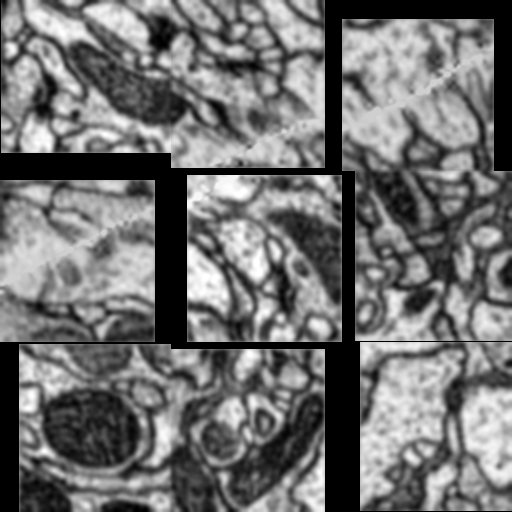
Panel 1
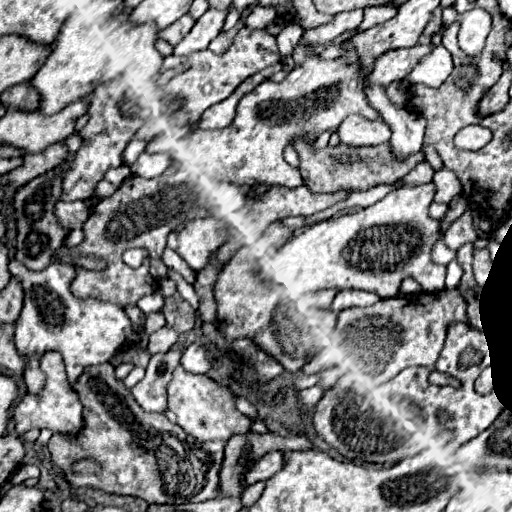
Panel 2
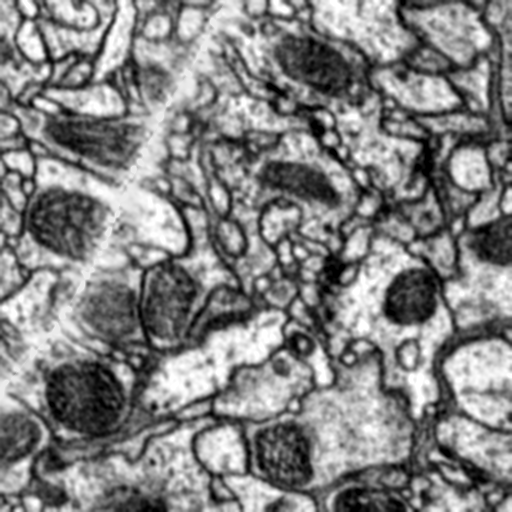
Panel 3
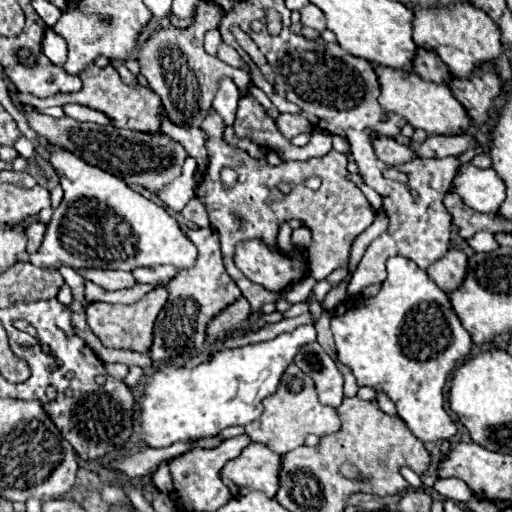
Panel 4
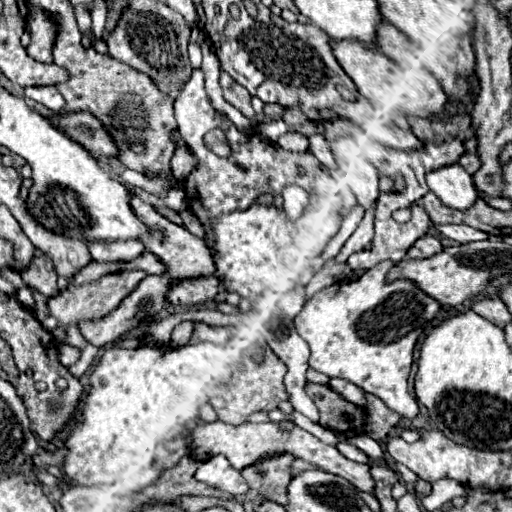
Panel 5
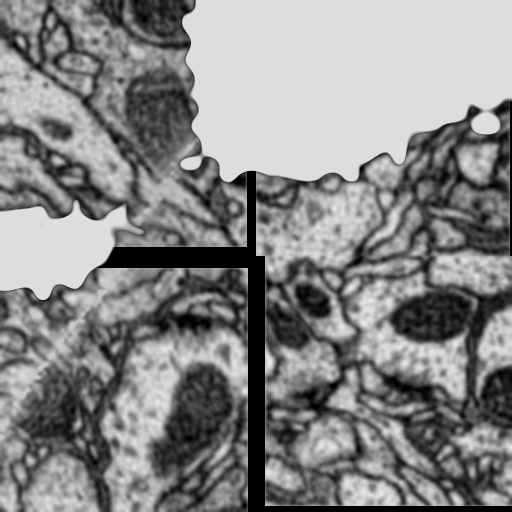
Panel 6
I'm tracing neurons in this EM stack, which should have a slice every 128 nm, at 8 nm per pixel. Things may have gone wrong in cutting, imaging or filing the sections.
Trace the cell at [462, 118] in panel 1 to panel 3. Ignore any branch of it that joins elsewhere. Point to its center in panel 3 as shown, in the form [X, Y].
[457, 28]

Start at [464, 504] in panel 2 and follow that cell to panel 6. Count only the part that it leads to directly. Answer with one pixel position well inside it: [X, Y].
[48, 409]

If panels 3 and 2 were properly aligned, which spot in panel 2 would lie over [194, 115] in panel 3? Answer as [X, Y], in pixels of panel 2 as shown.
[282, 149]

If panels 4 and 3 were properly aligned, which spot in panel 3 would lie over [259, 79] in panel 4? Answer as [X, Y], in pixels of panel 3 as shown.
[234, 55]

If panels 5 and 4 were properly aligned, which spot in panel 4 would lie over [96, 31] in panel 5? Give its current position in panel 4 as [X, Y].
[111, 46]

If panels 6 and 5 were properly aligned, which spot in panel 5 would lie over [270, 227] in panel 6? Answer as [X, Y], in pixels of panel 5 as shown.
[232, 237]

